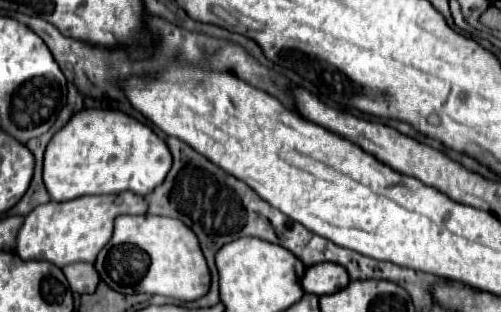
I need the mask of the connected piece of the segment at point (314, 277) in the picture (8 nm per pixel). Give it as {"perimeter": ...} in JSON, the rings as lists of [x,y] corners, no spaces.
{"perimeter":[[[318,263],[306,269],[302,279],[302,289],[312,295],[330,295],[338,289],[344,289],[350,283],[350,277],[342,265],[336,263]]]}

